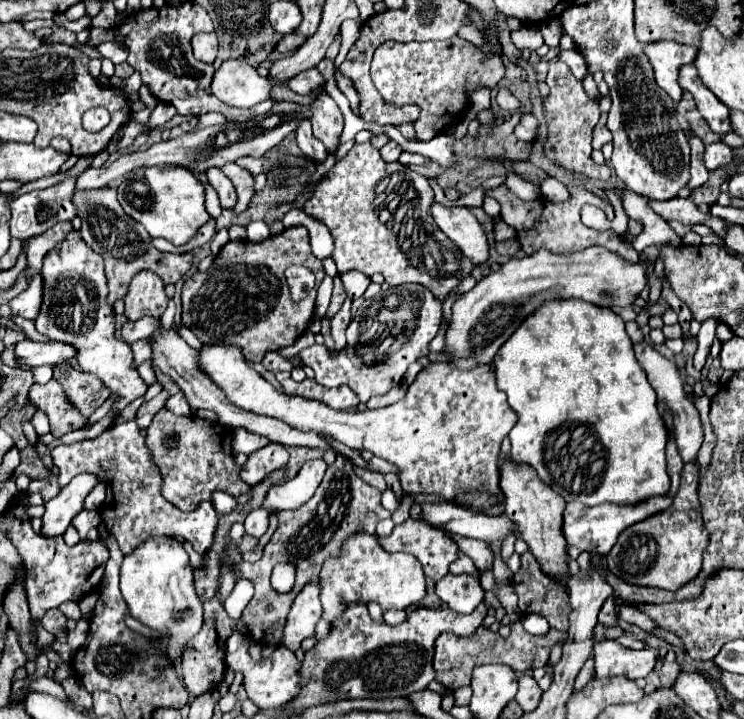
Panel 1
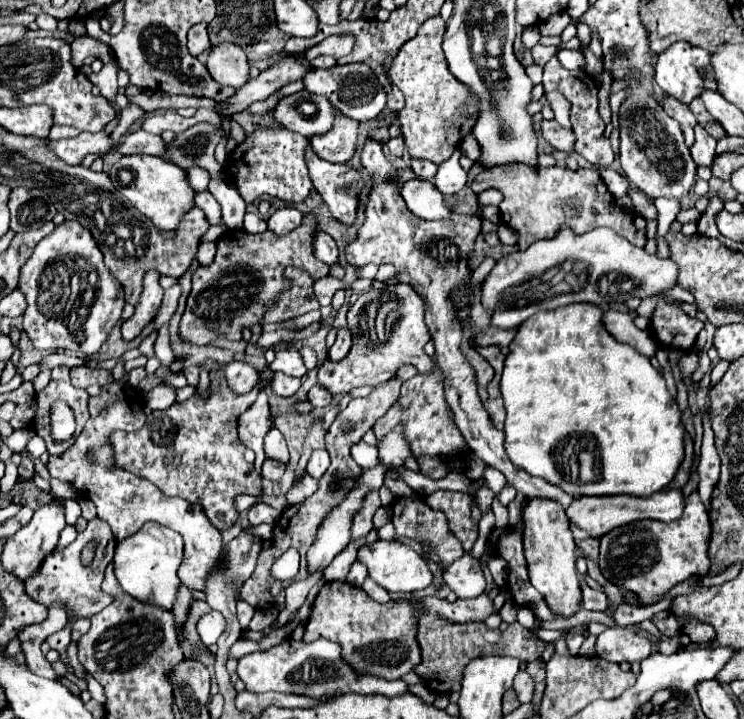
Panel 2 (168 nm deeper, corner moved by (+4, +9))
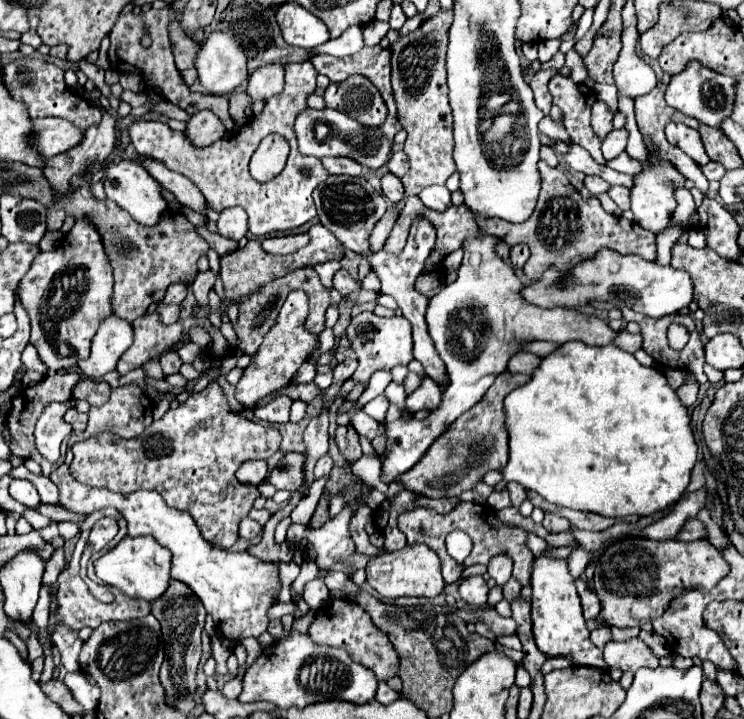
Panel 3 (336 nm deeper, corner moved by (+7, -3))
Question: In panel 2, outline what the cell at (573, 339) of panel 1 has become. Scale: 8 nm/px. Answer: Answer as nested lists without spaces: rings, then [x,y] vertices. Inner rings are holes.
[[[569,304],[555,312],[537,312],[519,326],[501,378],[507,410],[505,450],[517,468],[573,496],[651,496],[675,478],[685,458],[681,410],[677,398],[669,394],[663,374],[633,346],[611,338],[599,324],[599,316],[603,310],[595,304]]]

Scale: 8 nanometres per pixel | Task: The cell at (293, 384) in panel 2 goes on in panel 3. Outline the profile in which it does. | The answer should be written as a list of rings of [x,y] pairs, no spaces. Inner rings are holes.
[[[276,396],[270,404],[266,404],[264,408],[258,408],[254,416],[264,422],[286,422],[292,403],[293,399],[288,396]]]

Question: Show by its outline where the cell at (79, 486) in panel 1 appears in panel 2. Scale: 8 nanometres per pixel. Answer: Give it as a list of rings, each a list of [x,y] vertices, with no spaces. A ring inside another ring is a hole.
[[[51,502],[47,506],[41,506],[31,522],[27,526],[23,526],[19,532],[15,532],[13,536],[9,536],[5,540],[5,548],[1,554],[1,564],[5,568],[5,572],[17,576],[19,580],[27,580],[31,578],[43,564],[43,560],[55,550],[57,542],[59,542],[59,532],[65,528],[65,516],[63,516],[63,508],[57,502]]]

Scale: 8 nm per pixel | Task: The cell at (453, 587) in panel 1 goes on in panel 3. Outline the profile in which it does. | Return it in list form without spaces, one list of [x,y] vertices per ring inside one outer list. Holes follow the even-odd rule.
[[[472,576],[458,582],[458,594],[460,598],[470,606],[484,606],[488,596],[488,586],[482,576]]]

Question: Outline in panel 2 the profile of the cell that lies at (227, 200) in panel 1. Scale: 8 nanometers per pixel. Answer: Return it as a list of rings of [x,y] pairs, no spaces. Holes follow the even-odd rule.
[[[211,180],[209,192],[215,196],[223,210],[223,222],[229,230],[241,230],[243,228],[243,216],[245,216],[245,200],[227,184],[227,180]]]

